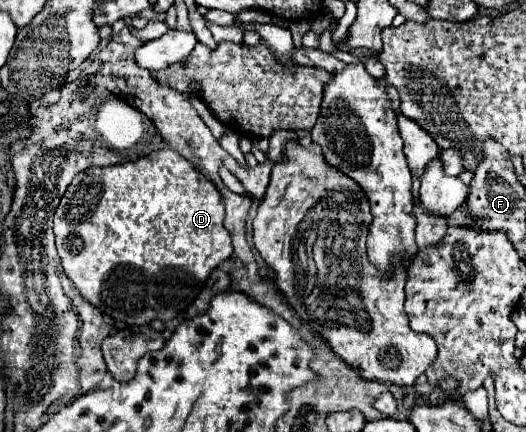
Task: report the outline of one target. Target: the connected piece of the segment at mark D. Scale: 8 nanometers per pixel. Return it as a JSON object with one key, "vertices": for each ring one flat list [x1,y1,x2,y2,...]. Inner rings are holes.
{"vertices":[[153,151,147,157,141,157,137,161,129,161,129,163,121,163,121,165,111,165,111,167,91,167,83,173,79,173,71,185,67,187,65,195,61,197,61,203,55,211,55,219,53,219,53,233,55,233,55,245,63,263,63,271,65,275,73,281,73,285,79,289,79,293,91,301,95,307,99,307,101,313,113,317,115,321,123,321,127,325,145,325,153,319,159,321,169,321,173,319,177,313,181,313,183,309,187,309,193,299,199,295,199,291,205,285,205,279,209,277,211,269,223,265,231,255,233,255,233,245,231,245,231,237,229,231,223,227,223,197,219,195,217,187,205,179,199,171,195,171,191,167,189,161,185,161,177,151]]}

